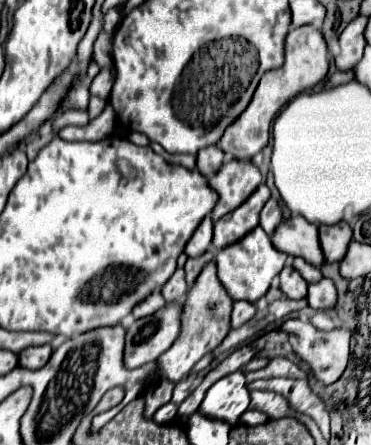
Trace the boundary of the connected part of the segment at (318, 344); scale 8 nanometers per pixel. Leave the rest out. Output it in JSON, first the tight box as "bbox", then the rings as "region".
{"bbox":[280,318,352,384],"region":[[[294,318],[294,320],[286,320],[280,330],[282,330],[282,342],[292,344],[294,352],[310,366],[310,370],[314,372],[314,376],[320,382],[332,384],[342,376],[342,372],[348,364],[348,358],[350,358],[350,336],[352,336],[352,332],[348,328],[336,328],[336,330],[324,332],[324,330],[314,328],[310,322],[302,322],[302,320]]]}

